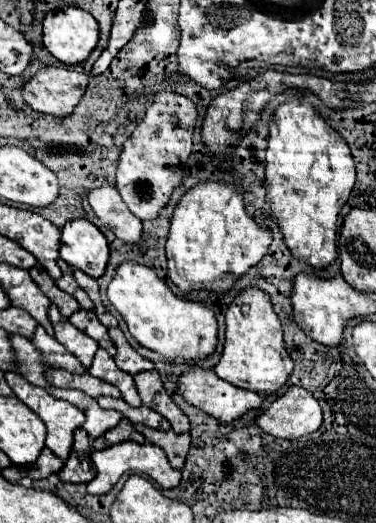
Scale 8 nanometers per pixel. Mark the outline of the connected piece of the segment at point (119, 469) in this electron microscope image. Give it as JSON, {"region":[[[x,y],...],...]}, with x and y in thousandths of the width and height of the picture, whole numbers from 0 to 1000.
{"region":[[[311,849],[311,853],[295,853],[295,857],[279,857],[279,860],[253,860],[242,868],[242,880],[247,880],[247,891],[253,891],[253,914],[231,925],[231,941],[237,945],[279,945],[290,941],[311,918],[332,906],[332,902],[375,902],[375,906],[391,906],[402,910],[428,933],[465,933],[476,922],[481,922],[481,902],[455,895],[439,864],[407,849]]]}

